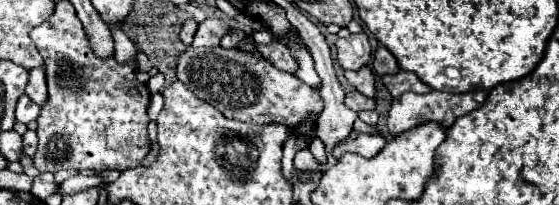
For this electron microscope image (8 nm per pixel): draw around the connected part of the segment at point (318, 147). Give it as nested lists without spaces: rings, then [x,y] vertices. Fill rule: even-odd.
[[[315,138],[313,142],[309,145],[309,149],[311,153],[314,155],[314,157],[316,157],[317,161],[320,161],[320,163],[322,164],[327,163],[325,145],[321,139]]]

